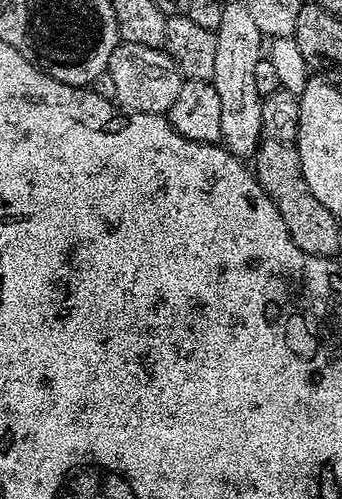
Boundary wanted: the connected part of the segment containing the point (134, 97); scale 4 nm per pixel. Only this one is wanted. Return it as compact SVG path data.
M119 41L106 61L106 72L114 80L116 106L129 116L131 114L159 114L164 116L179 99L184 80L179 75L175 61L162 48L146 47L139 43Z

